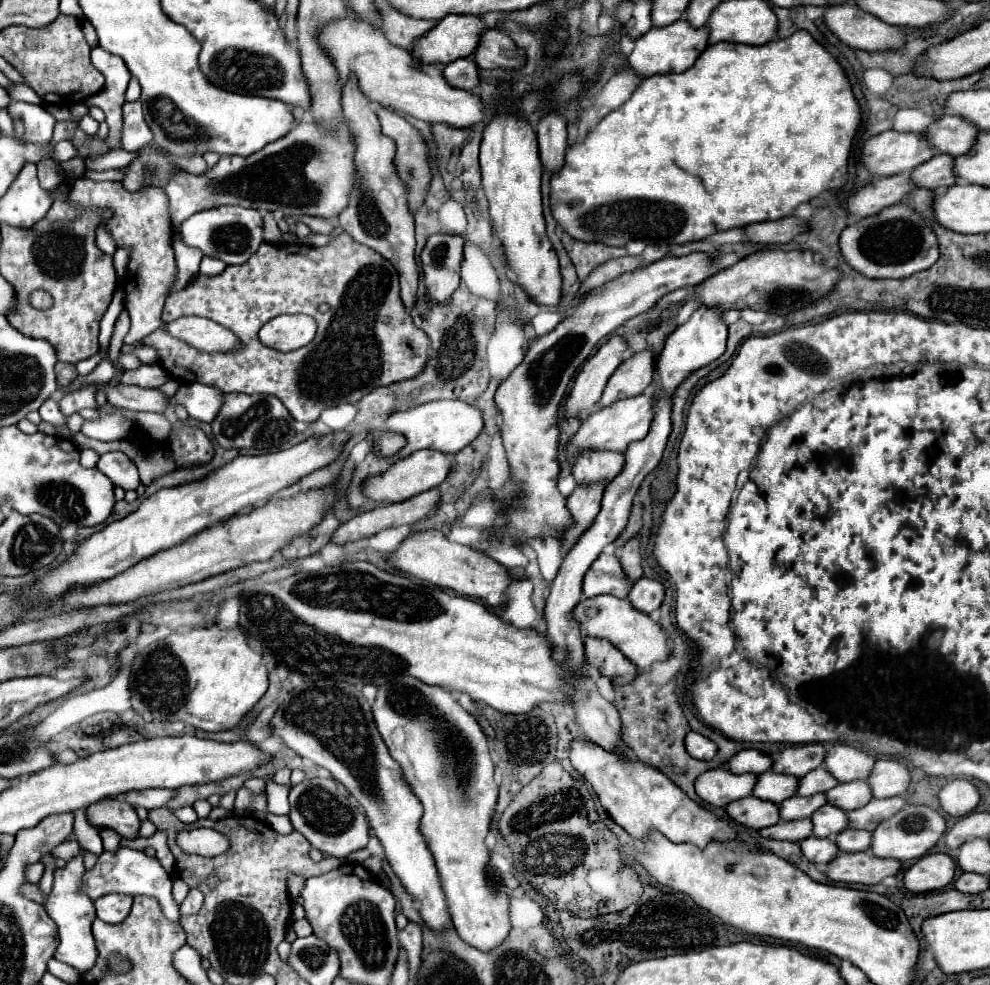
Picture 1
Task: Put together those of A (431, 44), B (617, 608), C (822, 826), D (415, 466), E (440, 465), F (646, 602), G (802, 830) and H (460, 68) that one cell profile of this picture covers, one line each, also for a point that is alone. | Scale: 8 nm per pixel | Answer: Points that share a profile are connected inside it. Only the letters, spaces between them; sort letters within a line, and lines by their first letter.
A
B
C
D E
F
G
H

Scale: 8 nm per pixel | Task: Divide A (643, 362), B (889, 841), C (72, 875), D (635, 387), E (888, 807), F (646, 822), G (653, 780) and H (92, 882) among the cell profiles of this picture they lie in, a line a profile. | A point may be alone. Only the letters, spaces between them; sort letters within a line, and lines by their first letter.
A D
B
C
E
F G
H

